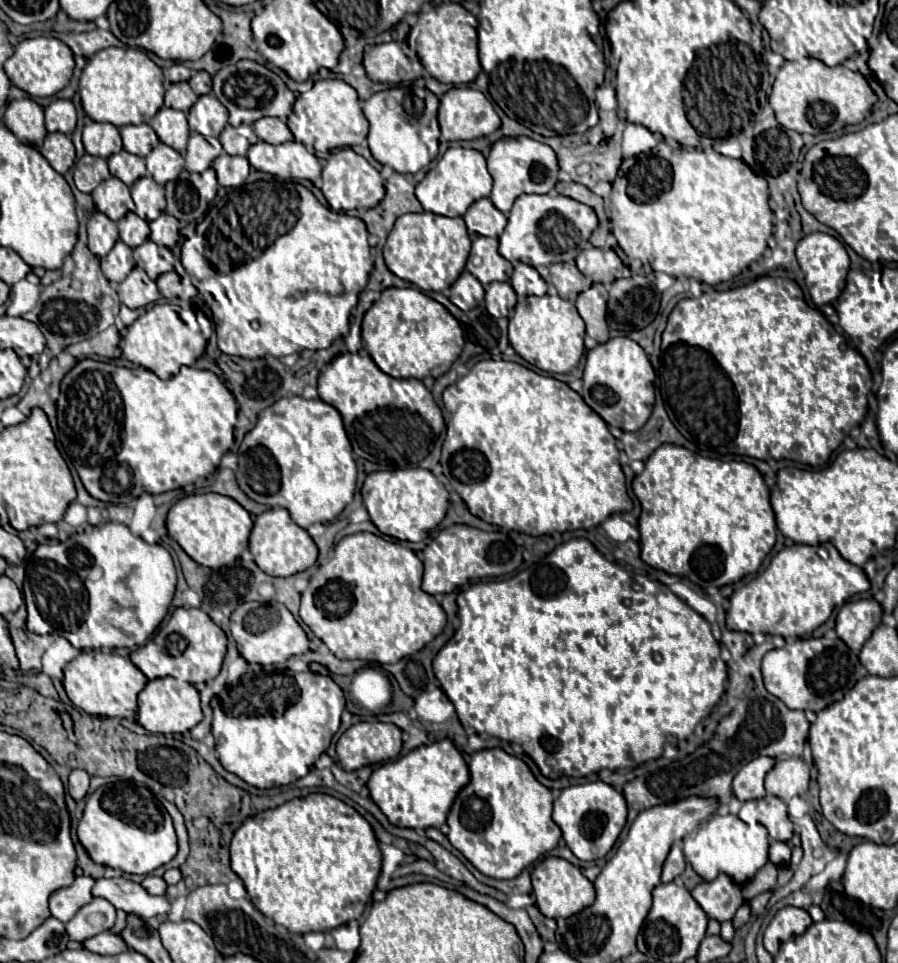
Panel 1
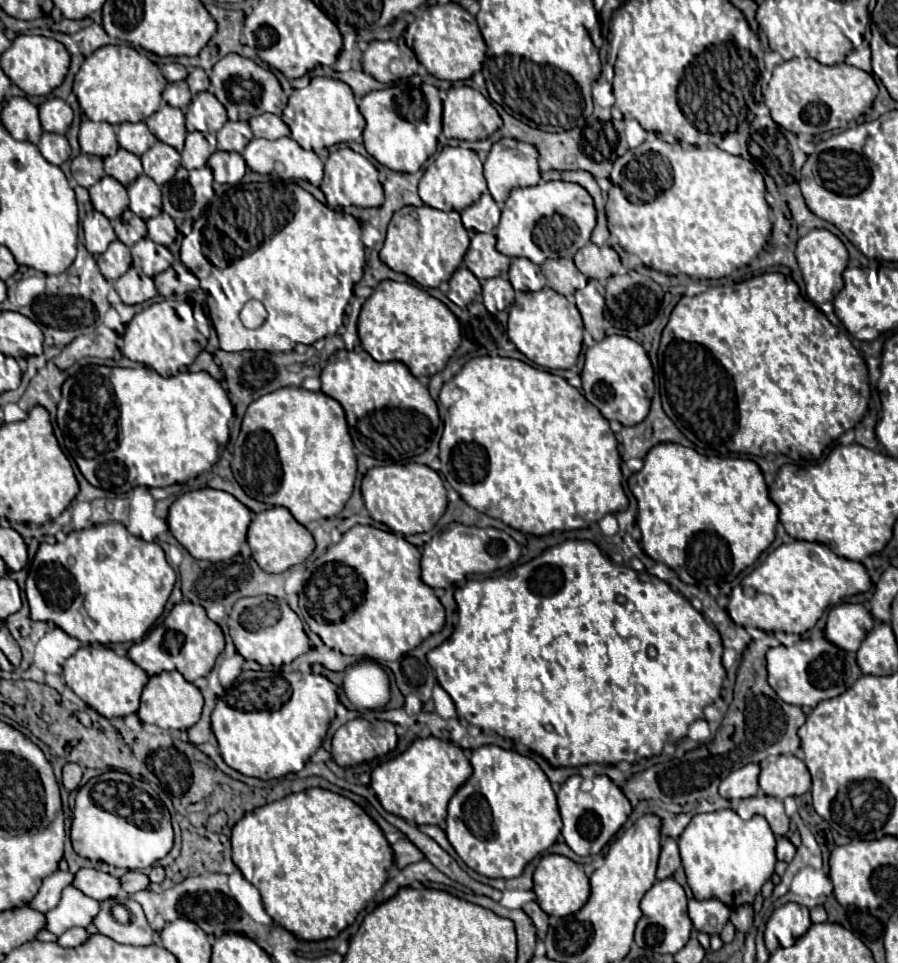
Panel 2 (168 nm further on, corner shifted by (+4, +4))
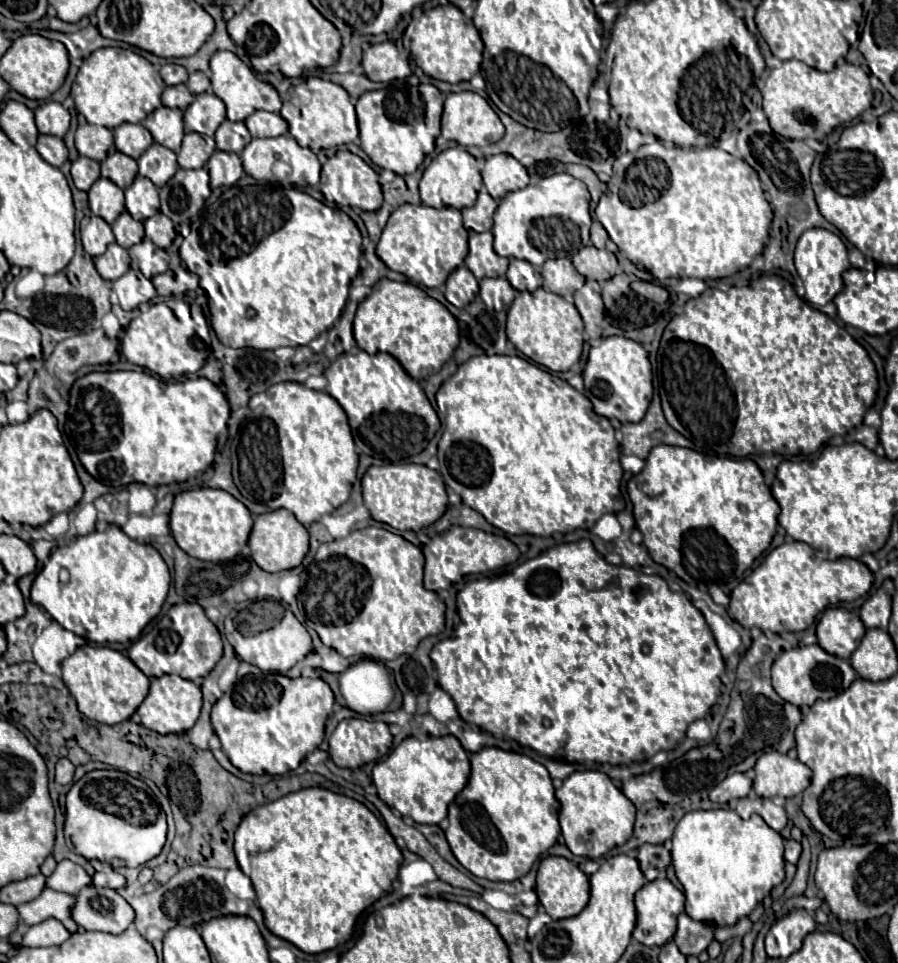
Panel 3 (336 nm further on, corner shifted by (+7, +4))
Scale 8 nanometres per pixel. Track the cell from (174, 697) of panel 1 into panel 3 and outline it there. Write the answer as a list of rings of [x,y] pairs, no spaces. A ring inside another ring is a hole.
[[[162,675],[150,681],[150,693],[138,707],[138,715],[144,727],[160,735],[168,735],[168,733],[186,733],[196,723],[200,709],[202,709],[202,691],[198,685],[178,675]]]

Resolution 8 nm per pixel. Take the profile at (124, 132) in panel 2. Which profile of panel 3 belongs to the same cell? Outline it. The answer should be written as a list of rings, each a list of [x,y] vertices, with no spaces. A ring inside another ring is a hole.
[[[122,123],[114,129],[114,145],[120,153],[138,159],[154,143],[150,131],[140,123]]]

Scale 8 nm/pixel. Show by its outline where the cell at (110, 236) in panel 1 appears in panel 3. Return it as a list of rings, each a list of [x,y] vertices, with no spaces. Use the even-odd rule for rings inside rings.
[[[88,215],[88,217],[82,219],[80,237],[82,237],[84,251],[92,257],[102,255],[106,251],[106,247],[110,243],[114,243],[114,235],[112,235],[110,225],[96,215]]]

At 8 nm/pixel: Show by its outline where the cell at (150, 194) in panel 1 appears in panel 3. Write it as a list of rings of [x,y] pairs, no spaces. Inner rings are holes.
[[[138,175],[134,183],[124,189],[124,195],[126,195],[126,209],[136,221],[146,221],[148,217],[160,211],[158,187],[146,177]]]

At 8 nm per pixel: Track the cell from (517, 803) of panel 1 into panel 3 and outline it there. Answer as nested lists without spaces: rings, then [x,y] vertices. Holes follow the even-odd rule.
[[[486,747],[474,753],[470,763],[470,781],[448,809],[450,825],[446,829],[446,839],[454,857],[474,877],[516,881],[558,841],[560,803],[554,795],[552,779],[538,761],[498,747]]]

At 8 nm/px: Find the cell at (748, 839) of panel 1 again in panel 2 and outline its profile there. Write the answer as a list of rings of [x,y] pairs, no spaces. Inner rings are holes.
[[[733,809],[695,815],[689,827],[679,837],[681,861],[685,867],[687,883],[695,899],[715,897],[729,905],[753,903],[763,883],[773,875],[775,867],[775,835],[765,817],[755,815],[743,821]]]

